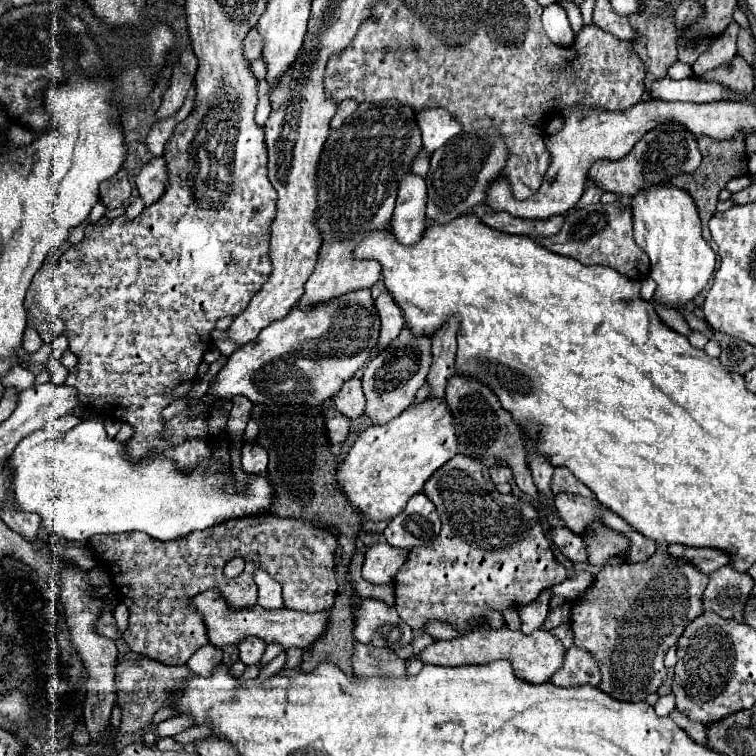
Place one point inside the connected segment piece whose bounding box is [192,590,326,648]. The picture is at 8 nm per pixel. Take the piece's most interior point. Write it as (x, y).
(224, 626)

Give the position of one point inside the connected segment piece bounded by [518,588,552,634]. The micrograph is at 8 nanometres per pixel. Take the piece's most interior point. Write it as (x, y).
(532, 615)

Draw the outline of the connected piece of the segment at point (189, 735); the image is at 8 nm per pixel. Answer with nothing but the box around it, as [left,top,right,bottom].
[173,726,210,745]

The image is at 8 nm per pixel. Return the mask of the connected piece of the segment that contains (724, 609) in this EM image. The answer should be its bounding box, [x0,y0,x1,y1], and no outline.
[704,566,754,618]

